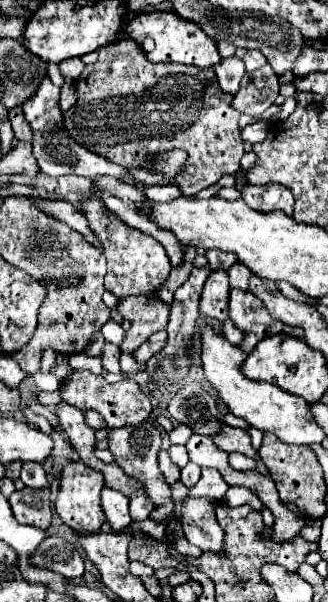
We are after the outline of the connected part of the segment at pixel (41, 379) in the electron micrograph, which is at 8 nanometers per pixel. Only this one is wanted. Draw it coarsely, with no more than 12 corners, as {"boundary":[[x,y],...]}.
{"boundary":[[36,373],[40,391],[56,391],[58,379],[50,373]]}

